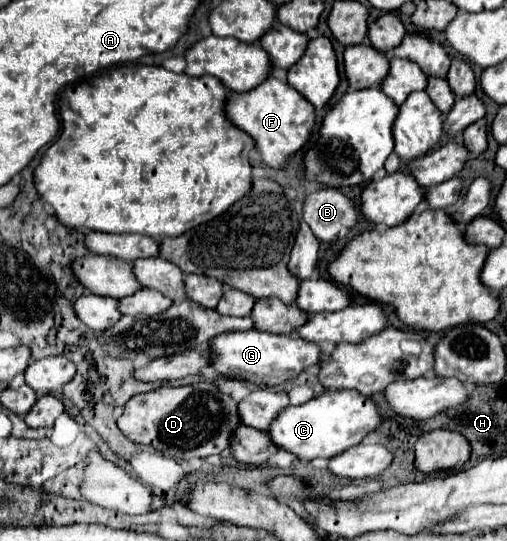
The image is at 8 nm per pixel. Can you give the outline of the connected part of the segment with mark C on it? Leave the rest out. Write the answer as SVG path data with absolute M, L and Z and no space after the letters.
M325 390L321 396L311 398L301 406L289 406L269 426L269 438L277 448L293 452L299 460L331 458L339 452L355 446L381 424L381 414L371 398L361 396L355 390Z

